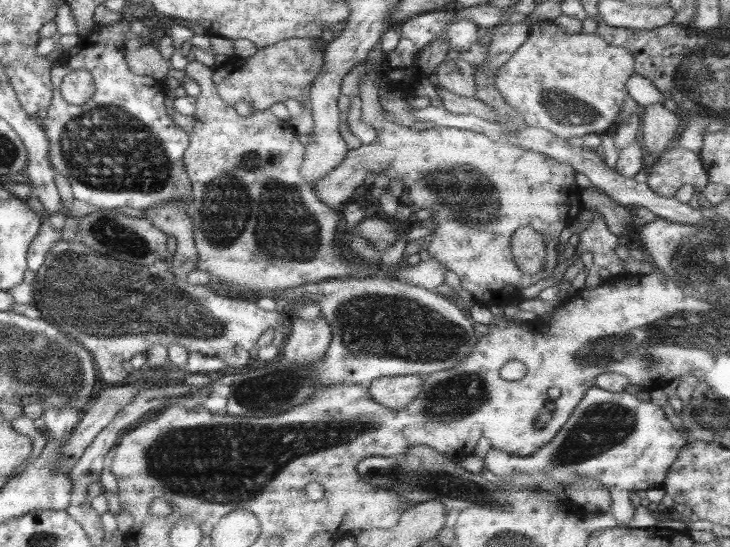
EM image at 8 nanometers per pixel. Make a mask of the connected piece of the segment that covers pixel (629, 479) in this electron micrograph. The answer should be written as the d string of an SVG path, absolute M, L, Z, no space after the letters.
M593 386L583 393L583 397L579 399L579 403L570 412L569 418L557 434L545 446L537 448L537 452L529 456L513 456L488 449L483 456L483 466L497 477L509 480L509 477L515 477L515 475L525 475L535 485L557 491L565 483L581 479L581 477L595 479L609 491L611 500L609 514L613 516L615 526L623 527L625 522L631 520L634 512L628 497L629 492L661 488L675 455L685 444L684 435L677 426L673 426L665 418L661 407L651 402L639 401L635 395L624 390L607 392L605 389Z

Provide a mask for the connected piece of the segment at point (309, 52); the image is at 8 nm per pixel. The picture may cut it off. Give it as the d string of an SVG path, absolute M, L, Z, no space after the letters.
M303 37L279 40L275 44L257 49L245 59L243 65L230 67L213 67L211 80L217 96L229 106L243 102L255 111L269 108L275 102L296 100L308 102L308 89L323 64L323 48L326 37Z

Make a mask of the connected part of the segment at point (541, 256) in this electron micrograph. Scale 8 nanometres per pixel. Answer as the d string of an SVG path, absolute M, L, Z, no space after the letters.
M521 227L512 237L510 253L521 273L535 274L545 264L545 240L532 228Z

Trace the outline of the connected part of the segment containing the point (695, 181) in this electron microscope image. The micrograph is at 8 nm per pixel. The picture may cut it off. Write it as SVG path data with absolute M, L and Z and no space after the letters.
M675 139L675 146L667 148L659 160L647 169L646 186L657 196L673 197L685 184L691 184L695 194L708 183L700 160L684 150Z

